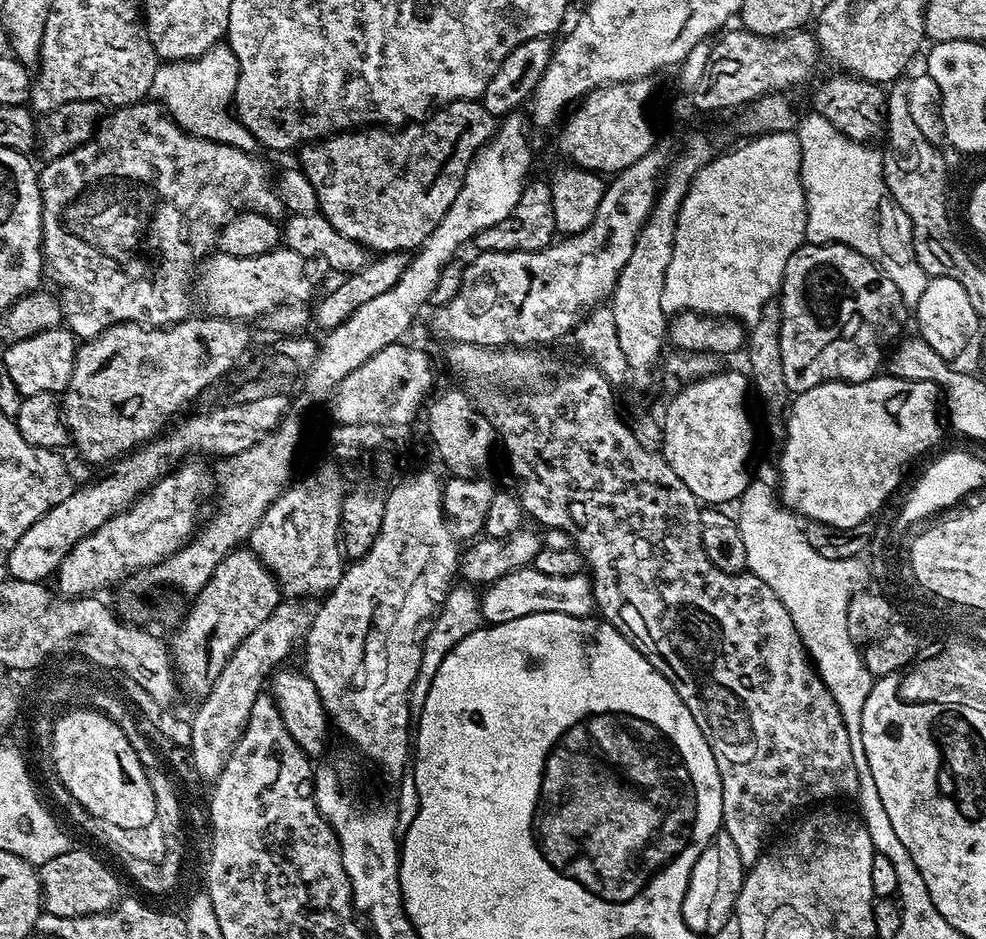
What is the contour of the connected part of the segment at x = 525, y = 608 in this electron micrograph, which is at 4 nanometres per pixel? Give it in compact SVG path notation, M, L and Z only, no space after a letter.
M527 566L514 569L487 585L480 596L480 615L485 625L514 624L523 616L547 612L571 616L593 615L594 597L591 579L584 574L566 578L550 578L550 574L542 574L537 568Z

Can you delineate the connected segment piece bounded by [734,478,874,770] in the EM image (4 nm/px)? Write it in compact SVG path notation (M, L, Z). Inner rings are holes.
M749 479L746 490L740 495L735 505L734 519L738 530L741 531L743 545L746 546L747 571L754 573L786 606L790 618L800 635L800 641L808 649L808 655L816 669L820 673L820 680L830 690L838 710L842 714L842 722L850 734L850 750L854 750L854 766L861 770L867 769L866 746L862 746L862 706L866 706L866 698L870 694L874 683L874 673L868 667L861 649L850 638L848 629L848 603L854 593L861 587L860 579L866 576L865 569L860 569L860 560L835 560L834 558L822 558L806 542L806 534L801 521L795 512L788 511L780 503L777 491L764 480Z

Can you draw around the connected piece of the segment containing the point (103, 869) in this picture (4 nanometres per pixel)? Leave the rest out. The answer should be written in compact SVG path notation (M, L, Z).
M69 848L66 854L48 859L39 867L43 911L54 917L88 916L115 907L121 895L113 872L92 853Z

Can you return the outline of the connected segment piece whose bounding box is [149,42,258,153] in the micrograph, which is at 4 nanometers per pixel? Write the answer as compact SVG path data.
M221 42L192 60L167 61L157 65L149 97L160 104L184 132L253 153L258 146L256 139L231 112L239 73L237 56L231 47Z

